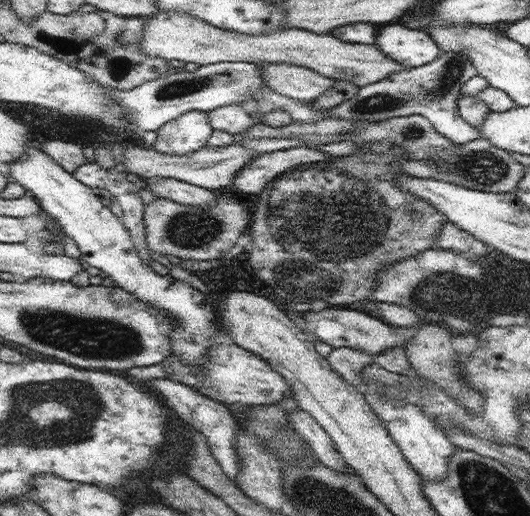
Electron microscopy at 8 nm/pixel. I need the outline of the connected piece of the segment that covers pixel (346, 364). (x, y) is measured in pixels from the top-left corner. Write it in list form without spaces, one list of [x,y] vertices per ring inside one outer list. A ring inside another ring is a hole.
[[[337,348],[337,350],[331,350],[327,360],[329,360],[331,368],[347,380],[347,384],[361,390],[363,388],[361,370],[373,362],[373,356],[369,356],[367,352],[353,350],[353,348]]]

